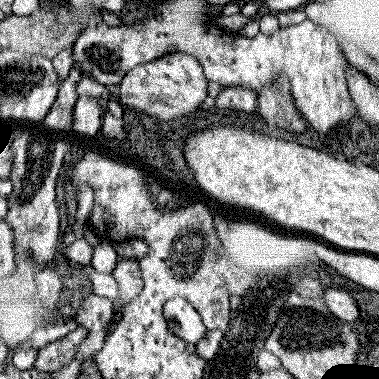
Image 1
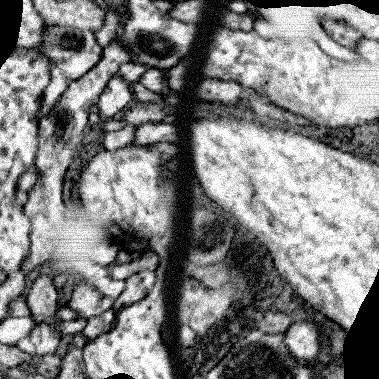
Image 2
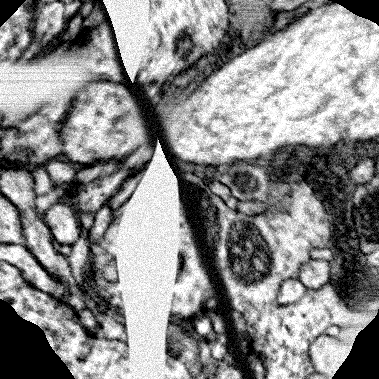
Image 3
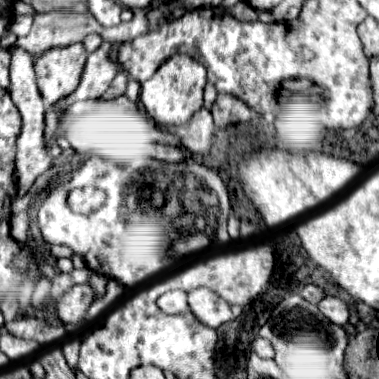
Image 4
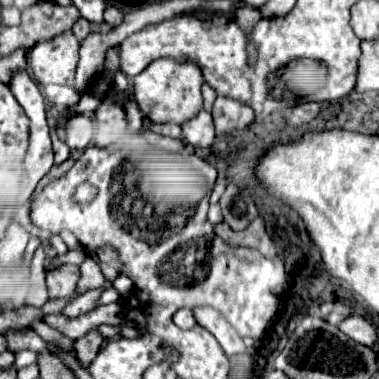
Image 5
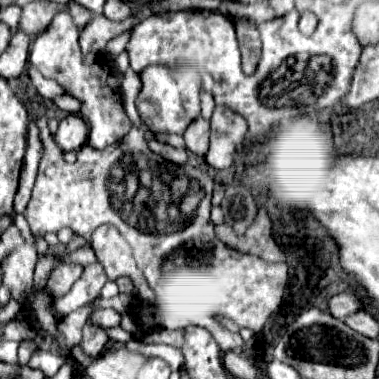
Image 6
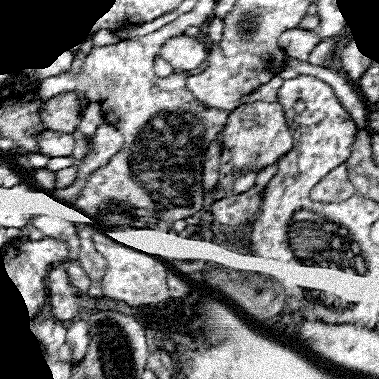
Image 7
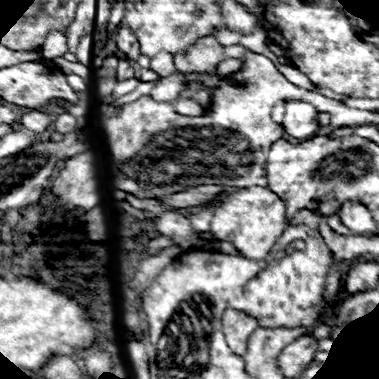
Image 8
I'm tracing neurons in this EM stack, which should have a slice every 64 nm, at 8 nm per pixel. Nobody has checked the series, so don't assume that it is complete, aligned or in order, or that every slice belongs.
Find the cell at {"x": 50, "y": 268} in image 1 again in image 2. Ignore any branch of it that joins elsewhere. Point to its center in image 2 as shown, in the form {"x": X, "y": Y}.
{"x": 42, "y": 300}

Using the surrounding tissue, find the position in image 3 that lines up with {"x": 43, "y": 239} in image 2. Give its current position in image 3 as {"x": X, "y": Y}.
{"x": 179, "y": 350}

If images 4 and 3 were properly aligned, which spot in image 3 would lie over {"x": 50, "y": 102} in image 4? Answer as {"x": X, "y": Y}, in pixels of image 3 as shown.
{"x": 16, "y": 235}

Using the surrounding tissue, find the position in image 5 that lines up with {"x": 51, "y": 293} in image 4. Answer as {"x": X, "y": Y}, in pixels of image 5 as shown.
{"x": 43, "y": 276}

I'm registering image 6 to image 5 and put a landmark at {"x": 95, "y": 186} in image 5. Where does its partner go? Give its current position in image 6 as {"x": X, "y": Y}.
{"x": 94, "y": 185}

